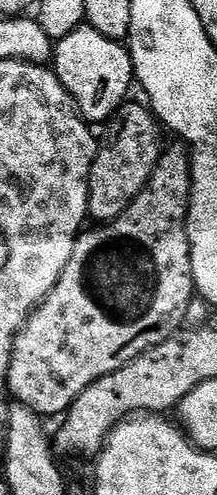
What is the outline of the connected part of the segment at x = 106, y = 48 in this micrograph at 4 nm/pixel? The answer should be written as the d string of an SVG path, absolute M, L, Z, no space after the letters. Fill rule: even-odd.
M87 26L55 41L54 71L62 86L74 98L80 115L92 126L111 116L113 119L129 99L128 91L134 88L132 59L127 47L121 41L106 38L106 34L98 34L98 30Z

